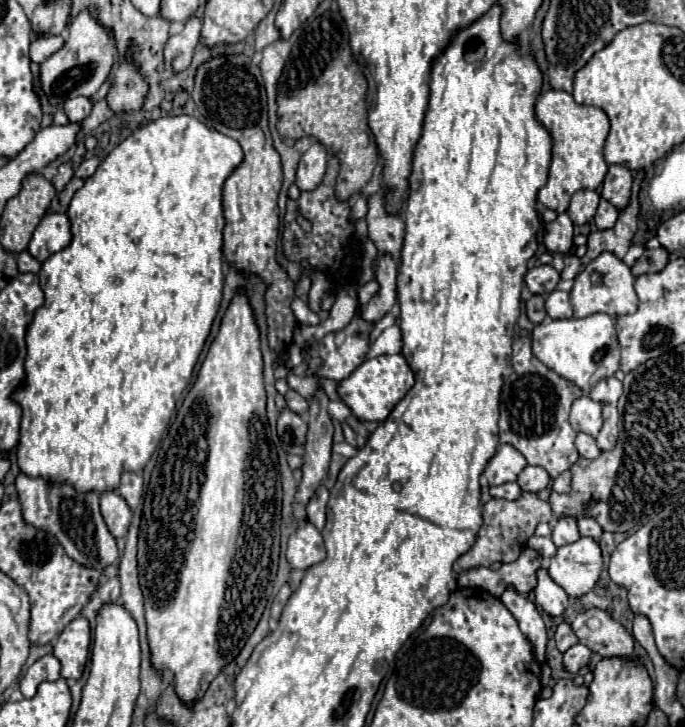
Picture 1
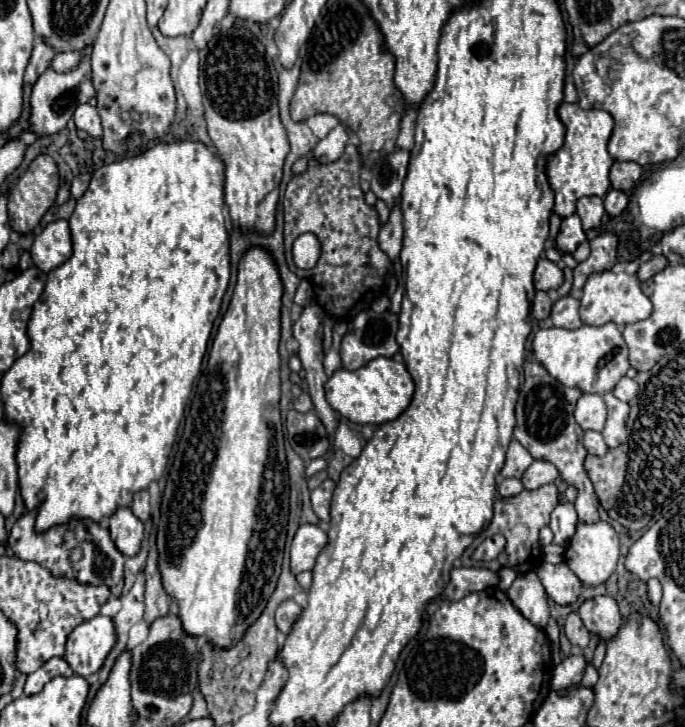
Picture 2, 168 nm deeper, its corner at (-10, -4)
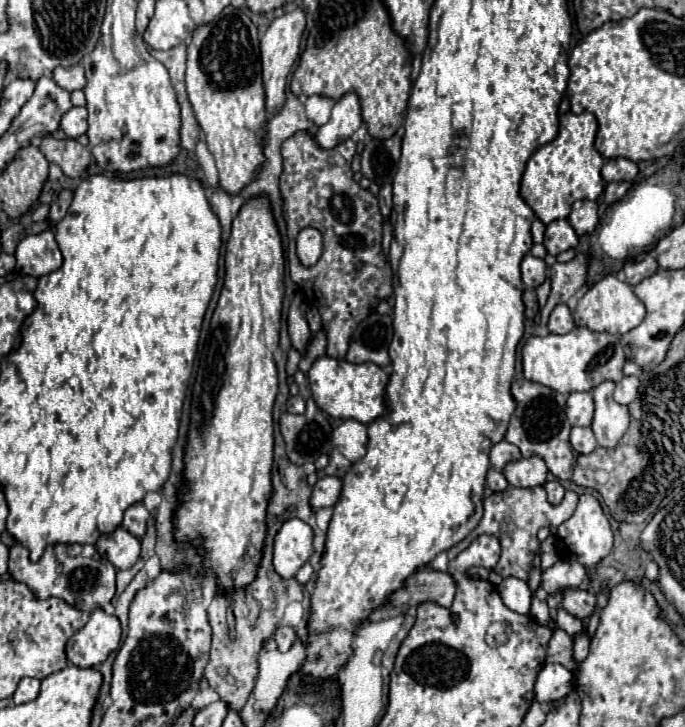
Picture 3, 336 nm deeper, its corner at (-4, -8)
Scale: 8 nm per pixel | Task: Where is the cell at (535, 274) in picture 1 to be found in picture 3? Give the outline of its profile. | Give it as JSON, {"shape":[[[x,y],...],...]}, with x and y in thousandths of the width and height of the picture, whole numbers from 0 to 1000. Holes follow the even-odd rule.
{"shape":[[[769,348],[761,359],[761,381],[764,381],[764,392],[766,398],[781,398],[796,387],[796,359],[778,354],[775,348]]]}

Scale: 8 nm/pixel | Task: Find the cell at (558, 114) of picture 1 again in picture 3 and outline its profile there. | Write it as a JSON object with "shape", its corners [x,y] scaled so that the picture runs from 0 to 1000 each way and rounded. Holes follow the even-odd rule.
{"shape":[[[851,153],[848,158],[825,155],[819,158],[813,188],[787,202],[769,221],[764,246],[761,246],[761,271],[781,290],[781,296],[801,309],[810,301],[828,301],[836,276],[863,274],[869,276],[880,260],[883,249],[877,243],[880,216],[866,202],[872,183],[872,164],[866,155]]]}

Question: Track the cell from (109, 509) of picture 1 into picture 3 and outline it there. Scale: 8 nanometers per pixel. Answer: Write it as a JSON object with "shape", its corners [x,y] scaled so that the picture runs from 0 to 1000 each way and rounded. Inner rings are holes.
{"shape":[[[174,725],[165,736],[147,736],[139,752],[147,761],[147,766],[162,772],[168,783],[188,783],[203,766],[206,747],[188,730]]]}

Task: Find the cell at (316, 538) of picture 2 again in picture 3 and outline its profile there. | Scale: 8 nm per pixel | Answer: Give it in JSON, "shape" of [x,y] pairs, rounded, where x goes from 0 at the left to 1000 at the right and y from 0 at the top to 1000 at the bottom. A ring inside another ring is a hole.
{"shape":[[[422,714],[399,741],[399,780],[413,796],[431,794],[457,761],[457,730],[445,717]]]}

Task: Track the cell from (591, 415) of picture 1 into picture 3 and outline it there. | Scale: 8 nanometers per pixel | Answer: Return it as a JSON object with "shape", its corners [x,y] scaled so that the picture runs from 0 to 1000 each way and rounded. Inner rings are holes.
{"shape":[[[848,538],[848,541],[834,541],[828,546],[828,576],[834,585],[845,585],[845,587],[857,587],[863,585],[866,576],[866,543],[860,538]]]}

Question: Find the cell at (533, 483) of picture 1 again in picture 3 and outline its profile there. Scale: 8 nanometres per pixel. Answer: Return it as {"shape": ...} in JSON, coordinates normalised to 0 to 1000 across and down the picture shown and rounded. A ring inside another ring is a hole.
{"shape":[[[790,629],[758,631],[758,634],[746,634],[743,640],[737,640],[734,653],[743,662],[743,667],[784,670],[784,667],[796,667],[799,662],[799,640]]]}

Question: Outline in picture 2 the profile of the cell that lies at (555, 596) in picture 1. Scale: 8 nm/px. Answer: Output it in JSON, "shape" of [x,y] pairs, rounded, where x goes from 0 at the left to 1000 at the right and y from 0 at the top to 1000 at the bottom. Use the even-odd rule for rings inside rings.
{"shape":[[[790,774],[784,780],[784,794],[810,832],[836,832],[845,824],[848,802],[825,774]]]}

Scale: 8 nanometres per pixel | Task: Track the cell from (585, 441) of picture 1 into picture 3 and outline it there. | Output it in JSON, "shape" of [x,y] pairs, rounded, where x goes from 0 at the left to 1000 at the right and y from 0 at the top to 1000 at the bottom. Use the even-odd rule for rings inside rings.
{"shape":[[[836,587],[834,612],[842,623],[863,623],[872,615],[872,604],[869,604],[863,587]]]}

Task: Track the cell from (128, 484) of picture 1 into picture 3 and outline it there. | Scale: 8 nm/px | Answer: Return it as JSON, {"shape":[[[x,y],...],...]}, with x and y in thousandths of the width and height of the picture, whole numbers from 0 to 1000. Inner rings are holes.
{"shape":[[[197,692],[197,695],[191,695],[191,697],[182,703],[182,711],[180,711],[177,725],[185,728],[191,736],[197,736],[197,739],[206,741],[206,739],[212,736],[215,714],[218,714],[218,703],[212,700],[212,695],[209,695],[209,692]]]}

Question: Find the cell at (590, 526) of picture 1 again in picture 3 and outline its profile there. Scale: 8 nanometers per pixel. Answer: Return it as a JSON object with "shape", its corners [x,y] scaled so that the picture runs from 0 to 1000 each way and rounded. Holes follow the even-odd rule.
{"shape":[[[752,521],[746,530],[746,543],[755,554],[755,563],[743,579],[743,590],[737,596],[737,607],[755,612],[764,623],[764,629],[784,626],[799,637],[799,645],[813,659],[834,659],[836,640],[839,640],[839,623],[831,609],[831,593],[834,585],[825,574],[825,552],[828,546],[796,532],[787,527],[775,527],[769,521]]]}

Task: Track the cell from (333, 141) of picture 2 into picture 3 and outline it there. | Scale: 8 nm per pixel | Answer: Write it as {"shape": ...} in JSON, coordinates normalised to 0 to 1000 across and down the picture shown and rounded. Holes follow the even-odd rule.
{"shape":[[[504,128],[486,147],[483,164],[466,175],[463,194],[469,202],[480,205],[504,191],[509,191],[527,175],[527,139],[521,128]]]}

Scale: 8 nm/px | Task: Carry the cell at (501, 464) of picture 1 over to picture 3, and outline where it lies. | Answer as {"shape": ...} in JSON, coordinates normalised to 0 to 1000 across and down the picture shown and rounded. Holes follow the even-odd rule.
{"shape":[[[728,607],[717,615],[714,629],[717,629],[717,637],[720,637],[723,645],[734,645],[740,637],[746,637],[752,631],[761,631],[761,620],[740,607]]]}

